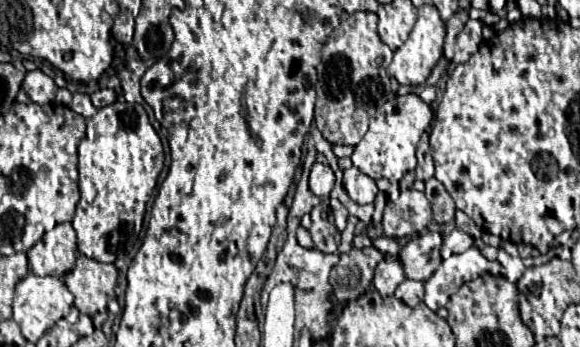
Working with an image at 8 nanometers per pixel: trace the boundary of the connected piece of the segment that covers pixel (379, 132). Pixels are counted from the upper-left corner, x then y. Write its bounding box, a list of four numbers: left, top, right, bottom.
[351,94,433,182]

